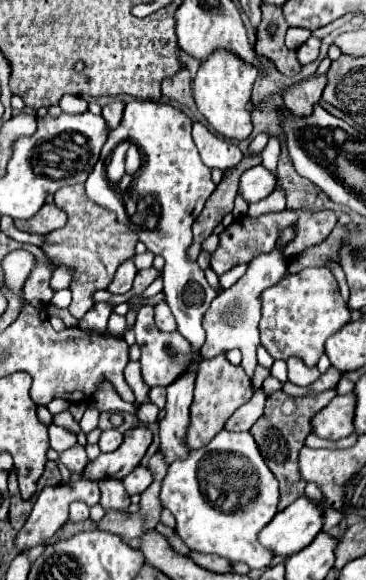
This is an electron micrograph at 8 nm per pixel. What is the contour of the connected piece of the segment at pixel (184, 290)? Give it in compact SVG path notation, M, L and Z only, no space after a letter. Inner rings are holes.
M139 99L129 101L125 105L121 125L109 133L101 157L93 167L93 173L89 173L85 181L85 189L91 201L113 211L123 225L139 235L139 239L147 245L151 253L165 259L165 301L175 315L179 333L193 345L193 349L201 349L205 341L201 317L209 309L211 301L217 297L217 291L207 283L203 269L197 265L197 261L189 261L187 251L193 243L191 225L199 217L205 201L215 191L215 183L211 181L211 169L203 165L199 151L191 139L191 119L183 111L167 103ZM123 141L133 141L141 149L143 163L139 173L133 177L131 187L121 193L107 181L107 159L111 157L113 149ZM129 195L137 195L133 213L129 213L127 209Z

